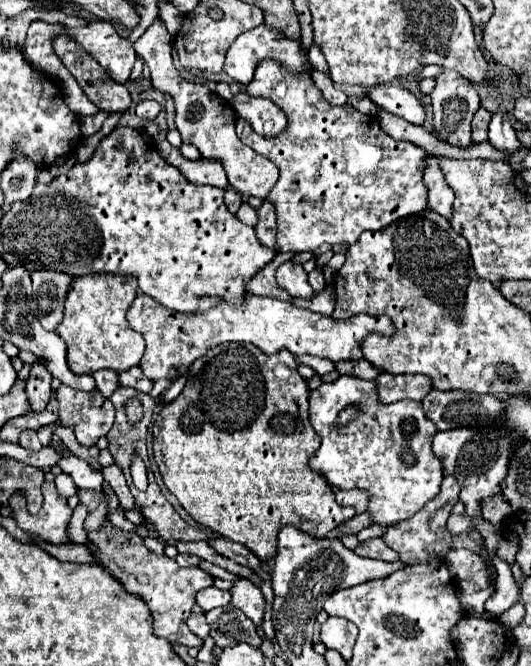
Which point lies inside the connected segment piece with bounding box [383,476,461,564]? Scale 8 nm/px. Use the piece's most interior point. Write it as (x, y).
(420, 539)

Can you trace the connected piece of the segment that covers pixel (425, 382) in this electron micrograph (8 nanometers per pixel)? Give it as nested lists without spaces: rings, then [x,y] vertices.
[[[381,372],[375,380],[377,384],[377,398],[383,404],[393,404],[405,398],[411,400],[423,400],[433,384],[431,378],[419,376],[419,374],[389,374]]]

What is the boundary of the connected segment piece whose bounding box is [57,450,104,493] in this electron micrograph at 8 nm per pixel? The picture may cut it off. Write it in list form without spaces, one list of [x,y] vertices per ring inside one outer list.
[[[57,450],[57,452],[65,454],[65,462],[59,462],[59,466],[63,468],[65,474],[69,474],[77,482],[79,488],[90,489],[96,493],[103,491],[102,484],[104,479],[101,472],[89,470],[89,464],[85,460],[73,456],[69,450]]]

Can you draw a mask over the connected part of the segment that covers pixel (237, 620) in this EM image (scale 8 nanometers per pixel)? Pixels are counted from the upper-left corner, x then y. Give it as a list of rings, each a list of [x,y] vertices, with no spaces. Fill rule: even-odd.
[[[233,604],[213,608],[205,616],[207,616],[207,624],[211,628],[211,636],[215,640],[215,646],[229,648],[239,642],[247,642],[257,648],[261,646],[261,638],[257,636],[255,626]]]

